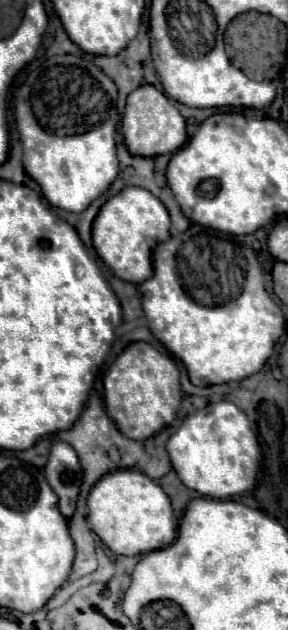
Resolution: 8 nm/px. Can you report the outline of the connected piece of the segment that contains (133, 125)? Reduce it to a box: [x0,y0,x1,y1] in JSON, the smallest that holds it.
[121,85,187,157]

